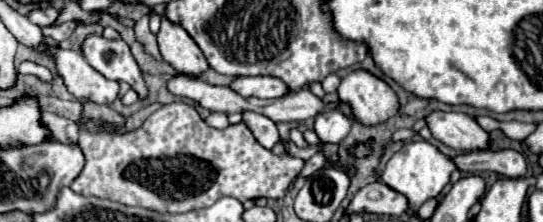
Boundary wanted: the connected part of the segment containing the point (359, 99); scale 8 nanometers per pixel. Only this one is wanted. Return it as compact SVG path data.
M353 70L343 76L337 92L341 102L351 104L355 118L367 126L385 122L399 110L399 100L391 86L367 70Z

